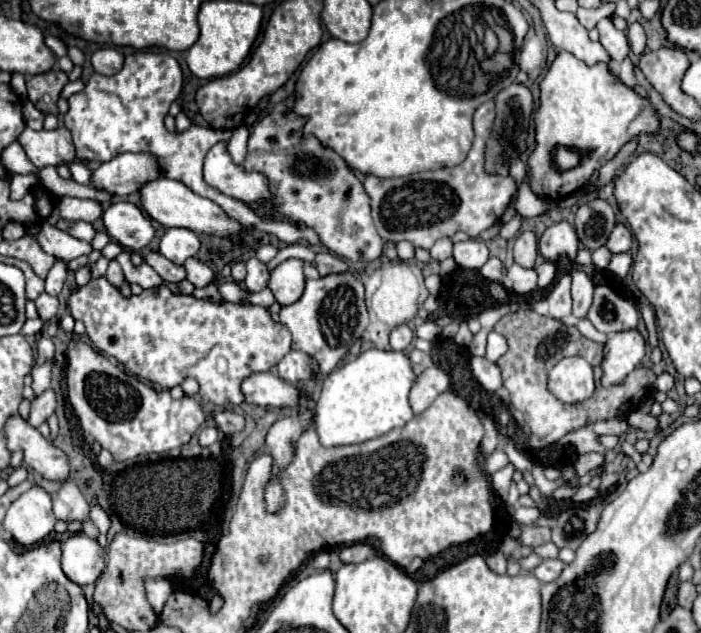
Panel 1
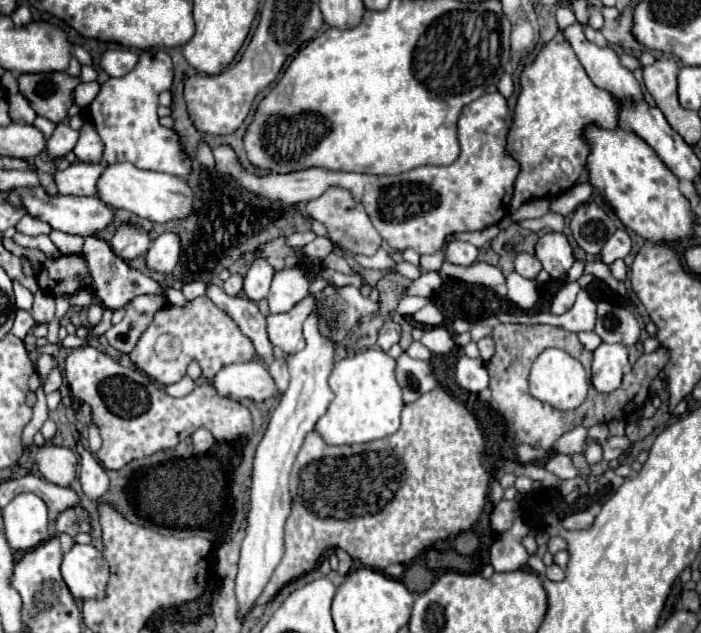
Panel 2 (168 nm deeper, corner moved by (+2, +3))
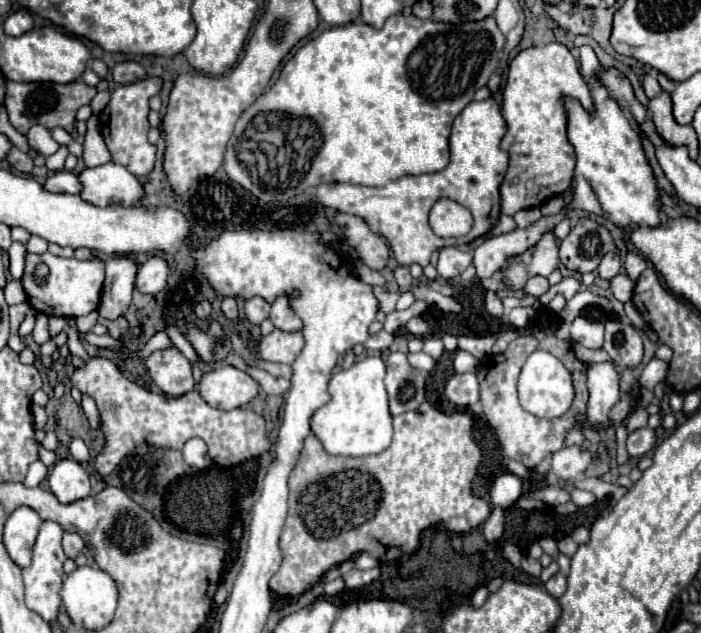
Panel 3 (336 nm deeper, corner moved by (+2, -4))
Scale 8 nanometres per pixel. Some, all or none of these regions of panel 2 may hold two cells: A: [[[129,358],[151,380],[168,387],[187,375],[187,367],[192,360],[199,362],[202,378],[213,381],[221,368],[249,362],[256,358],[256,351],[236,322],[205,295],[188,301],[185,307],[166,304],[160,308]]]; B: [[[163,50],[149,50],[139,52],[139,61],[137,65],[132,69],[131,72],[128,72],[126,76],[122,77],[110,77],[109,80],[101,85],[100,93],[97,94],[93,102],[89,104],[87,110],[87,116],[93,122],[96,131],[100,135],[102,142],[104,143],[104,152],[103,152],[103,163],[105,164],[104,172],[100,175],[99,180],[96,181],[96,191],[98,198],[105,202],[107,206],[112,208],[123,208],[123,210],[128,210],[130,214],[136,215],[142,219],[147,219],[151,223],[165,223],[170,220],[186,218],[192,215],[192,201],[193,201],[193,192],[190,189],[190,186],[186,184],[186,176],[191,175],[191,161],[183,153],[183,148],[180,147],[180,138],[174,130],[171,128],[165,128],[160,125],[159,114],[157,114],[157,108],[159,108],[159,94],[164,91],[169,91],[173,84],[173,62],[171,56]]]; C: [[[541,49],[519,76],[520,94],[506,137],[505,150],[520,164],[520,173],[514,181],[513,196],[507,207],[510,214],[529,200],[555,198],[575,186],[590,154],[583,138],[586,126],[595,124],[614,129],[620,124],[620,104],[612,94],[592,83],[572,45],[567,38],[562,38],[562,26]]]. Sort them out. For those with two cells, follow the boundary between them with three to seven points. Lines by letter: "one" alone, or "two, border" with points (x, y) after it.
A: one
B: two, border (105, 165), (107, 163), (127, 160), (138, 167), (171, 173), (181, 178)
C: one

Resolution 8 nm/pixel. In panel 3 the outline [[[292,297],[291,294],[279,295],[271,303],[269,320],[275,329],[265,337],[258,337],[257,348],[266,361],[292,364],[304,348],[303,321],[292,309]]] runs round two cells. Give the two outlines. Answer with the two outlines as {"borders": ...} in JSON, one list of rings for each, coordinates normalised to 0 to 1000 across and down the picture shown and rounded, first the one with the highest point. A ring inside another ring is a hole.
{"borders":[[[[415,464],[398,466],[387,479],[384,506],[388,507],[394,520],[408,524],[432,521],[431,502],[421,494],[415,483],[417,469]]],[[[391,520],[384,529],[368,532],[371,564],[379,570],[417,575],[431,556],[435,536],[432,521],[401,523]]]]}

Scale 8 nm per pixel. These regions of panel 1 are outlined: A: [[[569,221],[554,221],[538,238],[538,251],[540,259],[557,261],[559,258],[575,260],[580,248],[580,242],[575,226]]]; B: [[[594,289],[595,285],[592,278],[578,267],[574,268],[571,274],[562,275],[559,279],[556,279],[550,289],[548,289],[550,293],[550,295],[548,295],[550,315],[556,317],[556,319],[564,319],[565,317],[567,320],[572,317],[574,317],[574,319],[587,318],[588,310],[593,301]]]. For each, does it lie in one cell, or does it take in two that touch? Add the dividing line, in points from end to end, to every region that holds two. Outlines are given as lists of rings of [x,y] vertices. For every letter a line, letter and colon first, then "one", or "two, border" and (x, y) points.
A: one
B: two, border (571, 274), (570, 297), (572, 299), (571, 312), (573, 316)

